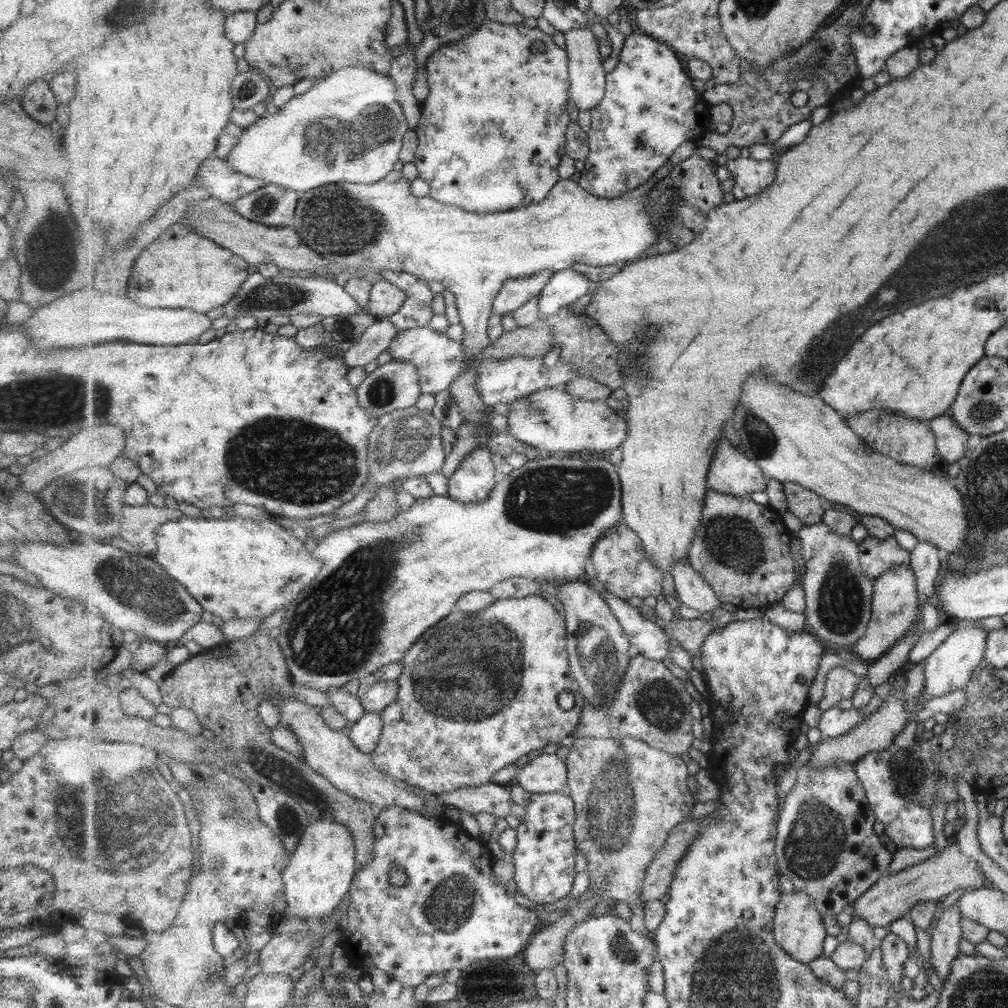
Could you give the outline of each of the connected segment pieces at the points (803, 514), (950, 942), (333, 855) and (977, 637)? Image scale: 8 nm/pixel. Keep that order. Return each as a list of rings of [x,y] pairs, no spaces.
[[[783,483],[789,510],[803,525],[822,522],[827,509],[827,502],[821,495],[799,483]]]
[[[949,905],[930,929],[930,963],[940,982],[949,974],[951,961],[961,954],[957,949],[961,938],[960,917],[957,905]]]
[[[311,816],[311,826],[303,833],[301,842],[296,851],[290,855],[288,865],[283,873],[283,880],[286,884],[285,895],[288,900],[288,908],[284,911],[286,916],[299,916],[307,922],[317,922],[323,916],[332,916],[338,906],[342,904],[345,896],[349,895],[354,878],[357,872],[357,850],[354,843],[354,836],[351,831],[331,820],[317,820]]]
[[[956,620],[955,630],[935,650],[924,658],[923,696],[924,701],[941,697],[955,690],[963,690],[974,670],[983,662],[986,632],[979,621]]]

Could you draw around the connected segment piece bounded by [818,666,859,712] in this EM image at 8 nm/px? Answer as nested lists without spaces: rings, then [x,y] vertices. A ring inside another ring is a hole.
[[[836,666],[827,675],[825,698],[818,704],[820,710],[825,712],[837,706],[841,700],[852,700],[857,693],[857,685],[859,677],[855,677],[847,668]]]

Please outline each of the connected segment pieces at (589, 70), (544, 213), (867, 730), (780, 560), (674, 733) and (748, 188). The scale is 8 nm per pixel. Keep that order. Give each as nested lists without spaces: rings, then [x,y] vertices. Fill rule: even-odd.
[[[590,28],[571,30],[563,35],[570,55],[570,101],[575,103],[578,112],[591,110],[603,101],[606,94],[607,73],[603,70],[603,56],[597,35]]]
[[[391,171],[382,181],[375,182],[375,184],[355,184],[352,182],[339,182],[331,183],[330,185],[323,185],[313,190],[304,192],[301,194],[301,200],[297,208],[295,218],[291,224],[295,230],[298,231],[300,238],[303,238],[303,242],[307,243],[315,252],[318,252],[323,258],[326,258],[329,262],[333,264],[342,264],[343,266],[375,266],[379,269],[389,269],[399,272],[408,272],[409,274],[414,274],[419,276],[419,278],[424,278],[427,280],[436,280],[437,282],[443,283],[447,289],[449,289],[455,296],[458,304],[458,309],[460,312],[461,325],[464,327],[464,339],[463,348],[464,356],[466,356],[466,362],[468,362],[468,367],[463,374],[460,374],[450,386],[450,391],[452,397],[457,401],[458,407],[460,408],[461,416],[464,418],[463,422],[467,424],[472,422],[476,427],[476,439],[479,444],[476,448],[481,446],[486,446],[486,436],[487,436],[487,413],[489,407],[485,404],[485,401],[481,398],[480,390],[478,389],[478,376],[479,373],[476,371],[474,364],[482,362],[486,357],[486,351],[492,347],[491,340],[487,336],[487,328],[489,328],[489,318],[491,318],[491,312],[494,312],[494,302],[499,291],[503,288],[506,280],[514,278],[523,278],[526,276],[531,276],[532,274],[537,274],[542,270],[551,270],[554,272],[564,271],[571,269],[575,263],[589,263],[591,266],[611,266],[616,267],[616,264],[625,264],[629,261],[635,261],[646,255],[648,250],[655,246],[660,239],[660,230],[658,224],[660,222],[655,222],[654,216],[648,214],[647,204],[649,204],[649,196],[646,194],[643,196],[643,202],[639,200],[623,200],[623,198],[600,198],[587,191],[578,183],[573,182],[570,179],[561,179],[557,185],[554,186],[549,196],[545,201],[537,204],[523,207],[522,209],[506,210],[499,213],[487,213],[479,214],[475,211],[467,211],[458,208],[457,206],[452,206],[451,204],[446,204],[439,202],[430,196],[423,196],[423,198],[418,198],[411,193],[412,183],[403,178],[401,171]]]
[[[899,669],[891,676],[889,683],[892,691],[889,693],[888,698],[885,702],[879,702],[877,710],[873,711],[867,718],[865,717],[864,722],[857,728],[837,738],[822,738],[822,743],[818,743],[815,746],[811,755],[810,763],[814,766],[814,769],[827,766],[835,759],[843,759],[845,762],[855,765],[867,753],[887,749],[891,746],[894,736],[900,733],[900,730],[906,726],[907,722],[913,720],[915,716],[915,712],[907,712],[903,709],[903,702],[905,702],[905,699],[903,699],[903,690],[906,684],[905,674],[907,674],[907,671]]]
[[[710,488],[706,494],[705,513],[689,552],[689,561],[697,574],[715,590],[721,602],[744,610],[767,610],[783,600],[789,589],[803,586],[804,574],[800,562],[791,557],[791,539],[792,533],[785,527],[781,514],[770,505],[755,502],[751,495],[731,496]]]
[[[634,651],[623,683],[612,698],[600,704],[585,699],[582,720],[570,739],[633,737],[674,755],[687,754],[692,746],[704,747],[693,736],[693,698],[683,683],[681,678],[673,676],[673,672],[663,662]]]
[[[736,157],[729,159],[726,166],[734,178],[732,194],[735,200],[762,193],[777,178],[778,163],[769,160]]]

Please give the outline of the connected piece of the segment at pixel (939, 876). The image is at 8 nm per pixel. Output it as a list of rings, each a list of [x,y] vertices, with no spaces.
[[[951,838],[948,845],[939,850],[939,855],[928,857],[924,861],[906,867],[895,874],[883,875],[857,902],[853,904],[853,918],[860,916],[867,919],[869,924],[875,926],[888,926],[891,921],[899,917],[908,916],[910,906],[917,901],[932,900],[937,901],[941,896],[946,896],[953,892],[955,888],[976,889],[979,887],[994,888],[994,886],[985,879],[977,863],[970,857],[959,852],[956,842]]]

